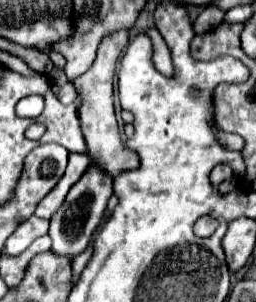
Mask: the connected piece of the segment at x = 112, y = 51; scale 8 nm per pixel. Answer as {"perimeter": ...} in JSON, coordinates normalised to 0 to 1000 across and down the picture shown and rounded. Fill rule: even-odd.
{"perimeter":[[[504,96],[449,103],[449,116],[418,116],[418,129],[402,129],[402,142],[387,142],[379,195],[355,215],[355,228],[285,268],[301,301],[309,301],[309,334],[316,334],[309,394],[316,394],[324,454],[340,467],[348,520],[434,593],[449,593],[449,579],[465,579],[480,566],[543,553],[543,513],[527,513],[527,500],[496,493],[488,467],[473,460],[465,414],[457,414],[457,394],[449,394],[449,361],[441,361],[449,209],[457,209],[457,189],[473,182],[473,169],[496,156],[496,142],[504,142]]]}

